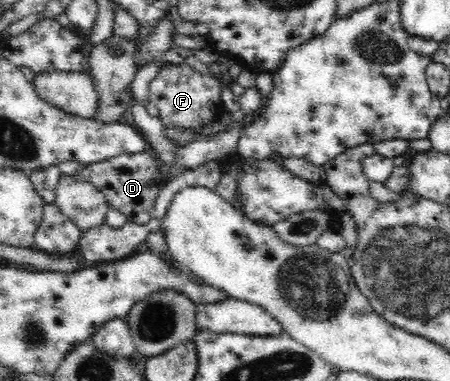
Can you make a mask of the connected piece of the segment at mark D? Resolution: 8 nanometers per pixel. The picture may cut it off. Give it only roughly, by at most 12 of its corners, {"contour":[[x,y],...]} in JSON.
{"contour":[[148,149],[85,165],[128,223],[148,225],[163,182]]}

